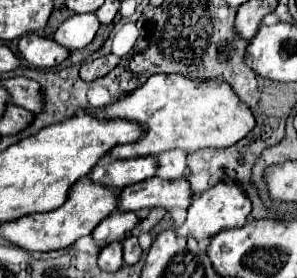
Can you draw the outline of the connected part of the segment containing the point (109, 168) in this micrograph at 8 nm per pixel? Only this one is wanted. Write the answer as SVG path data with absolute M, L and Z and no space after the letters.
M137 157L137 159L101 159L95 169L87 175L87 179L93 179L97 185L107 185L111 189L121 191L127 185L145 181L155 175L155 161L153 157Z

